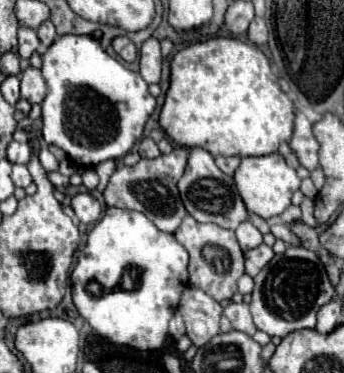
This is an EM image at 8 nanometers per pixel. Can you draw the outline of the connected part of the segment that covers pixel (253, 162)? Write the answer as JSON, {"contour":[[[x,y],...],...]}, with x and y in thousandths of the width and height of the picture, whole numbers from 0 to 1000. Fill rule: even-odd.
{"contour":[[[811,410],[759,416],[759,421],[706,421],[677,480],[718,566],[765,587],[817,576],[846,550],[846,528],[875,496],[875,480],[863,475],[858,453],[840,448]]]}

